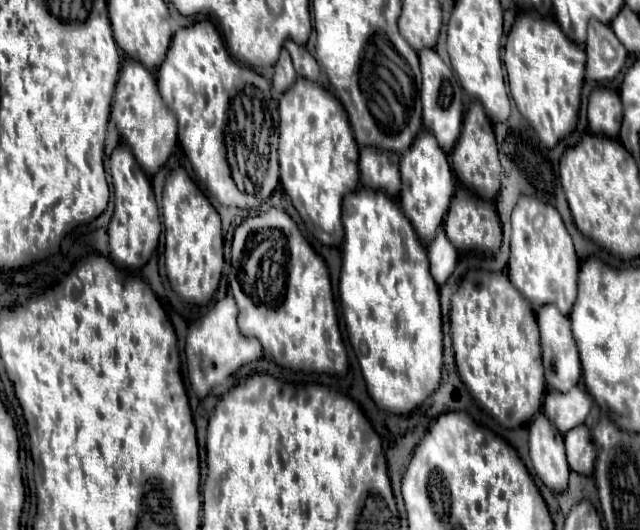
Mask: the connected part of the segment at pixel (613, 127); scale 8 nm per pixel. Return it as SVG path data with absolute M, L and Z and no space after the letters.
M594 89L588 97L588 125L592 133L618 137L622 121L622 103L616 91Z

